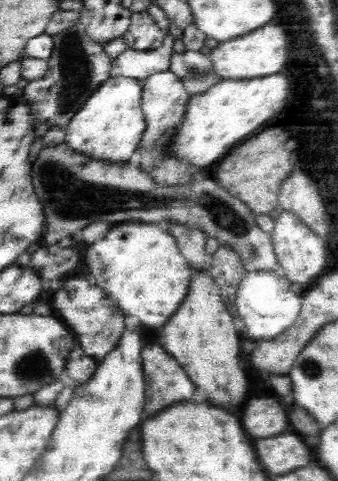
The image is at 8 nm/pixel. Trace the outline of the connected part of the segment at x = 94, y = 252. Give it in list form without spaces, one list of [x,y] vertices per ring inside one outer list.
[[[138,221],[120,223],[120,226],[111,225],[103,238],[89,245],[82,258],[90,274],[96,278],[97,285],[106,292],[107,297],[114,300],[124,314],[138,316],[138,320],[144,326],[152,326],[152,330],[154,328],[159,330],[183,302],[194,274],[190,264],[180,252],[176,239],[159,223]]]

